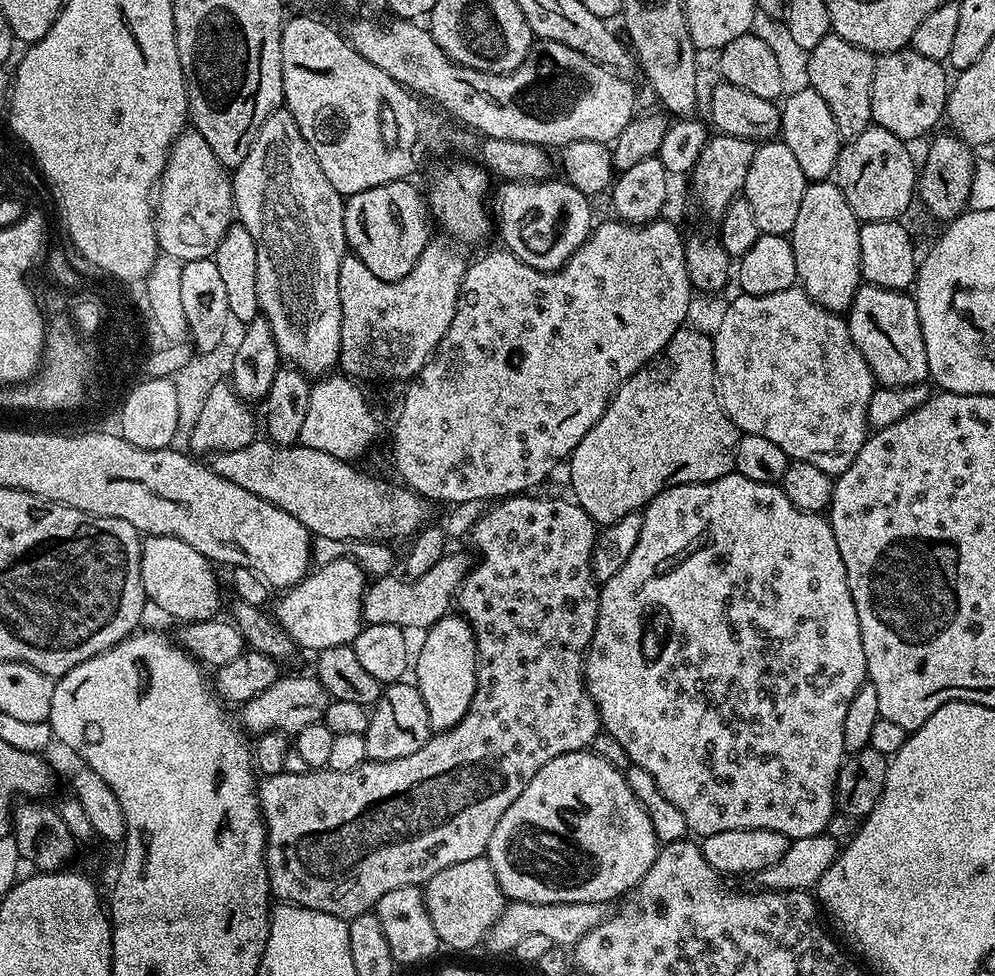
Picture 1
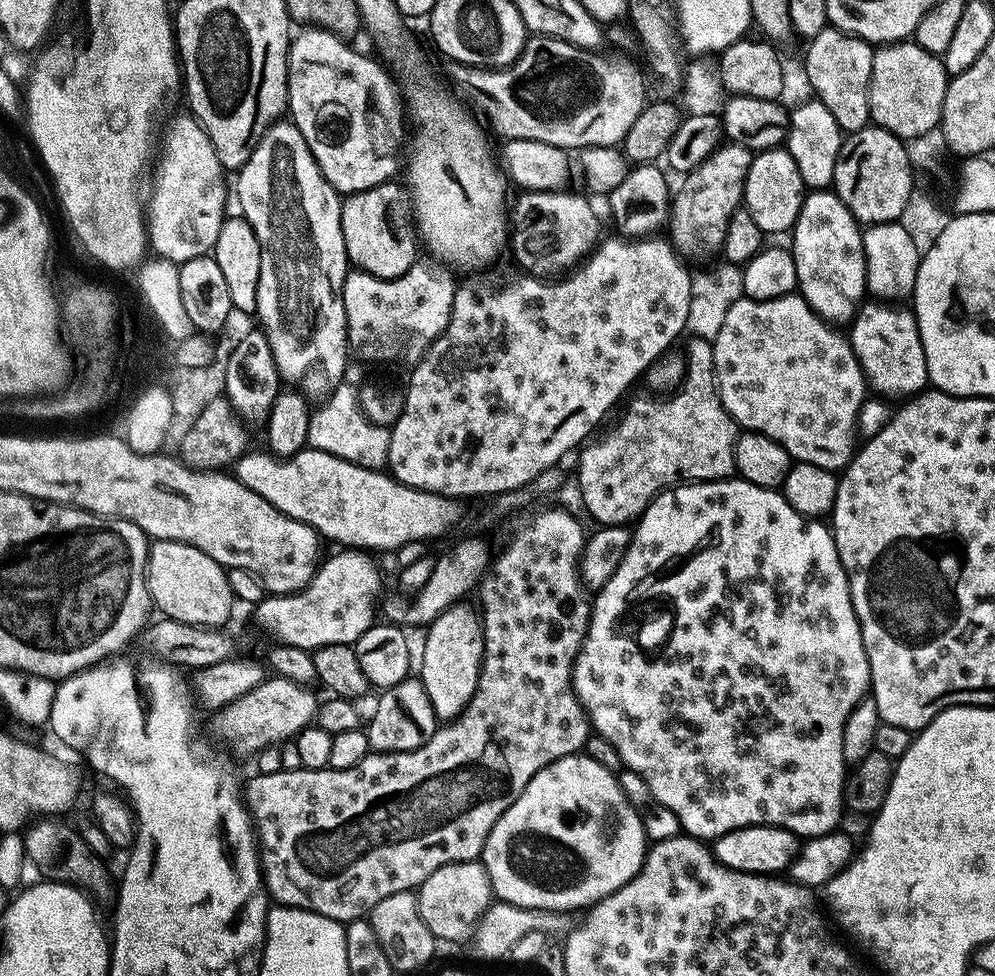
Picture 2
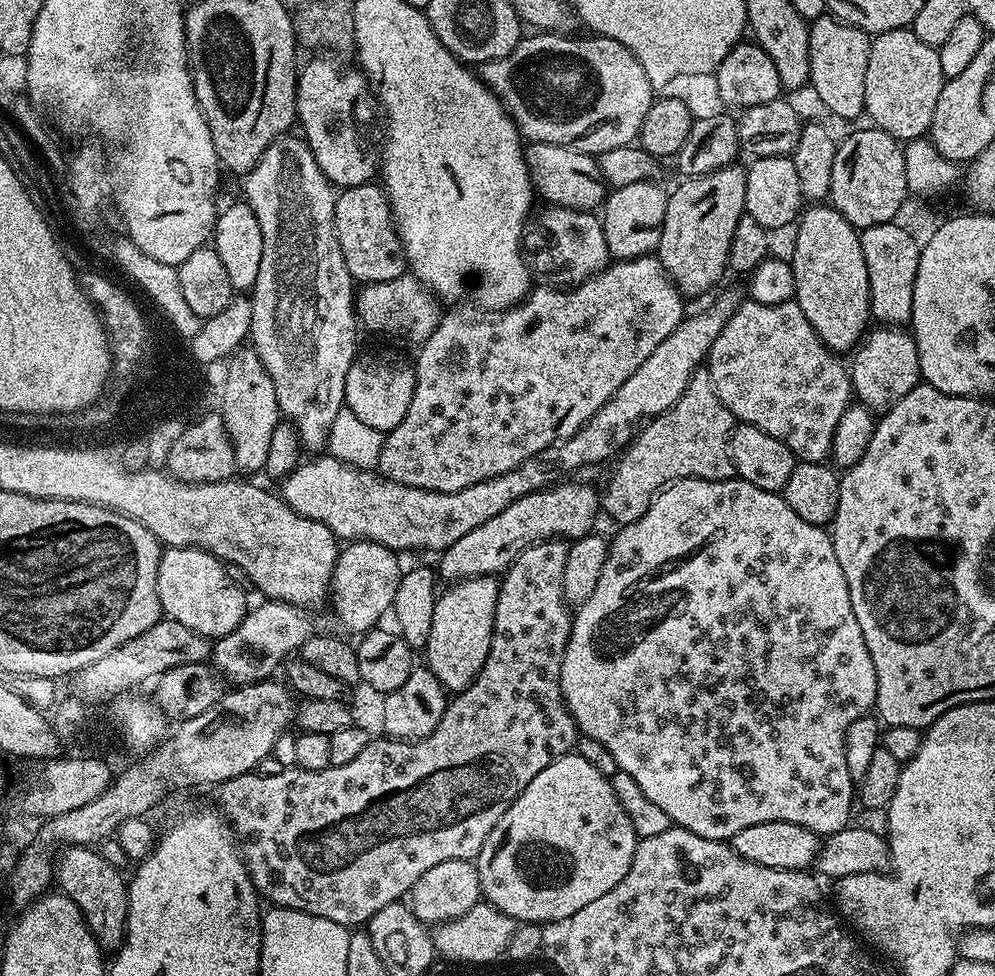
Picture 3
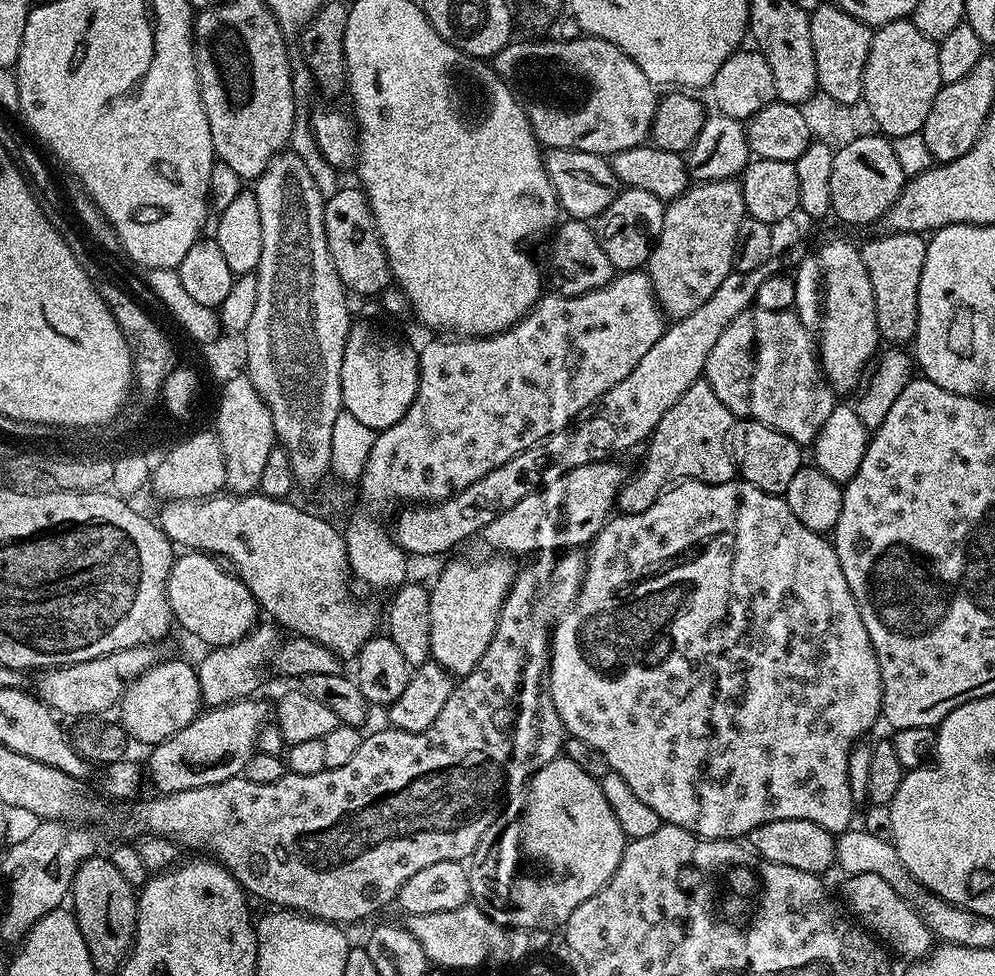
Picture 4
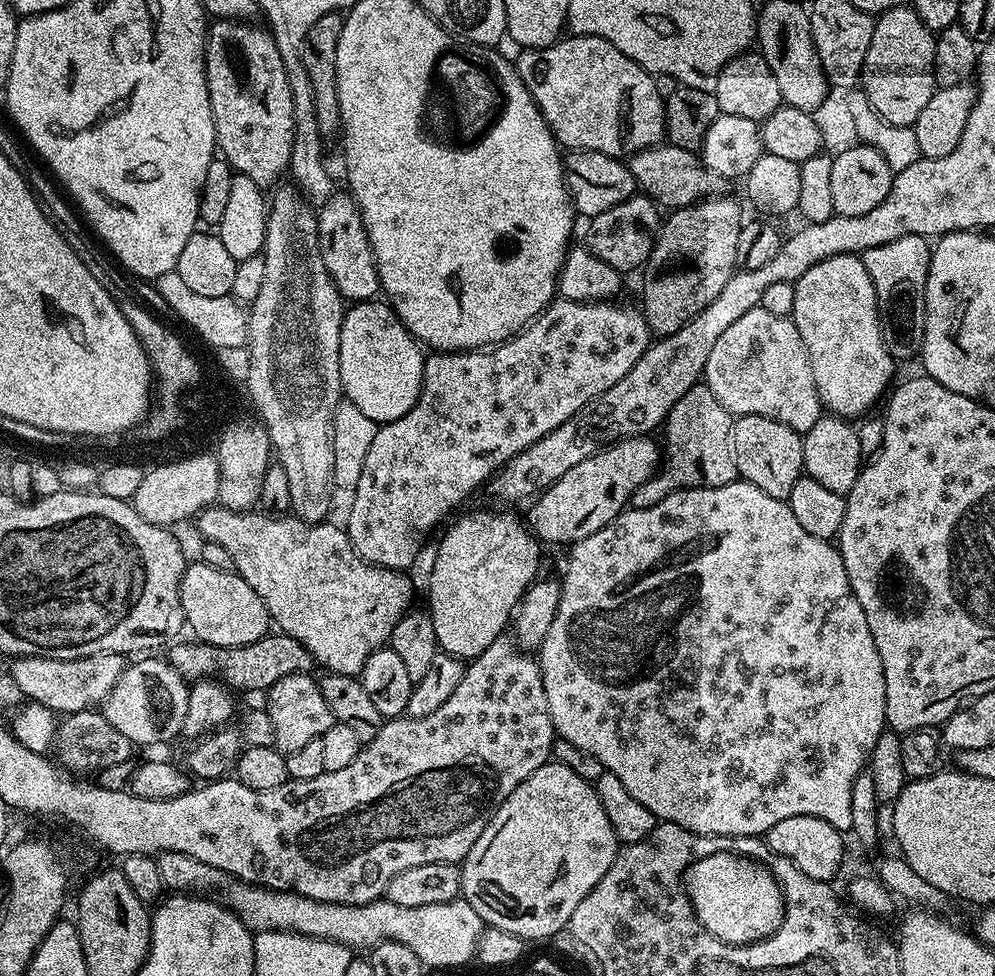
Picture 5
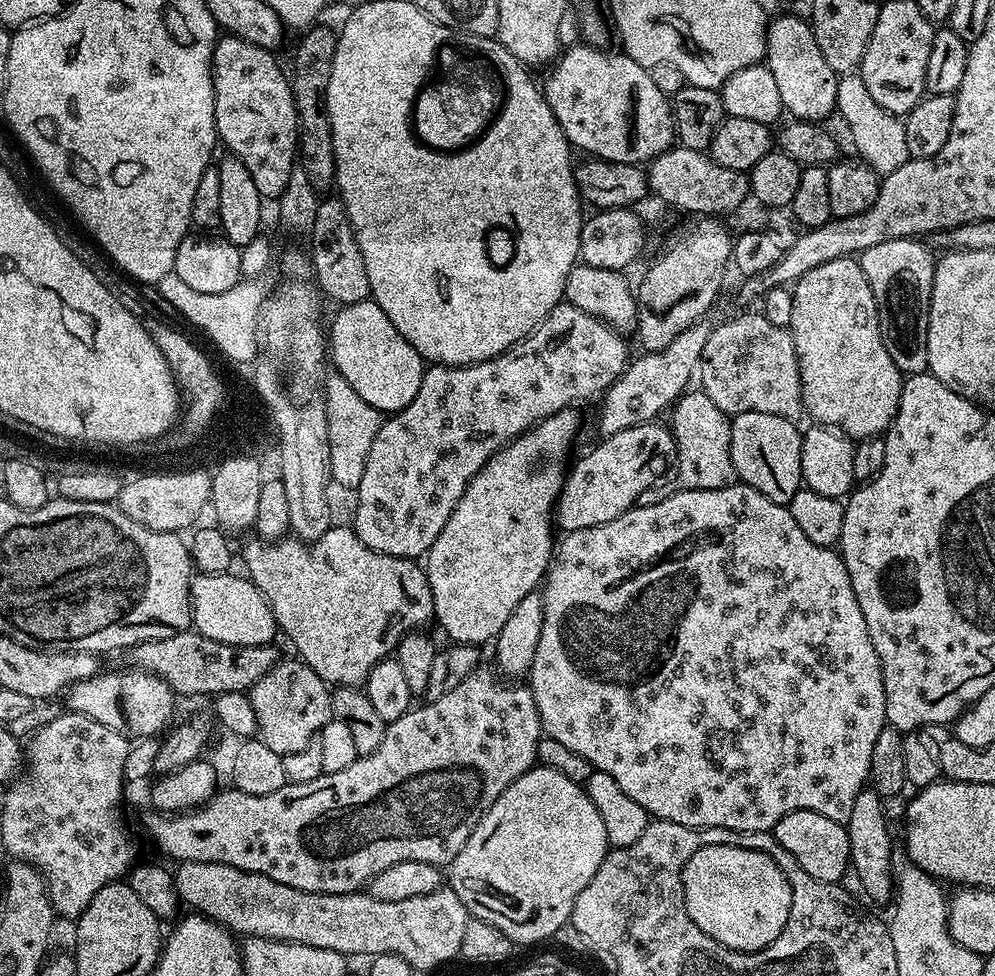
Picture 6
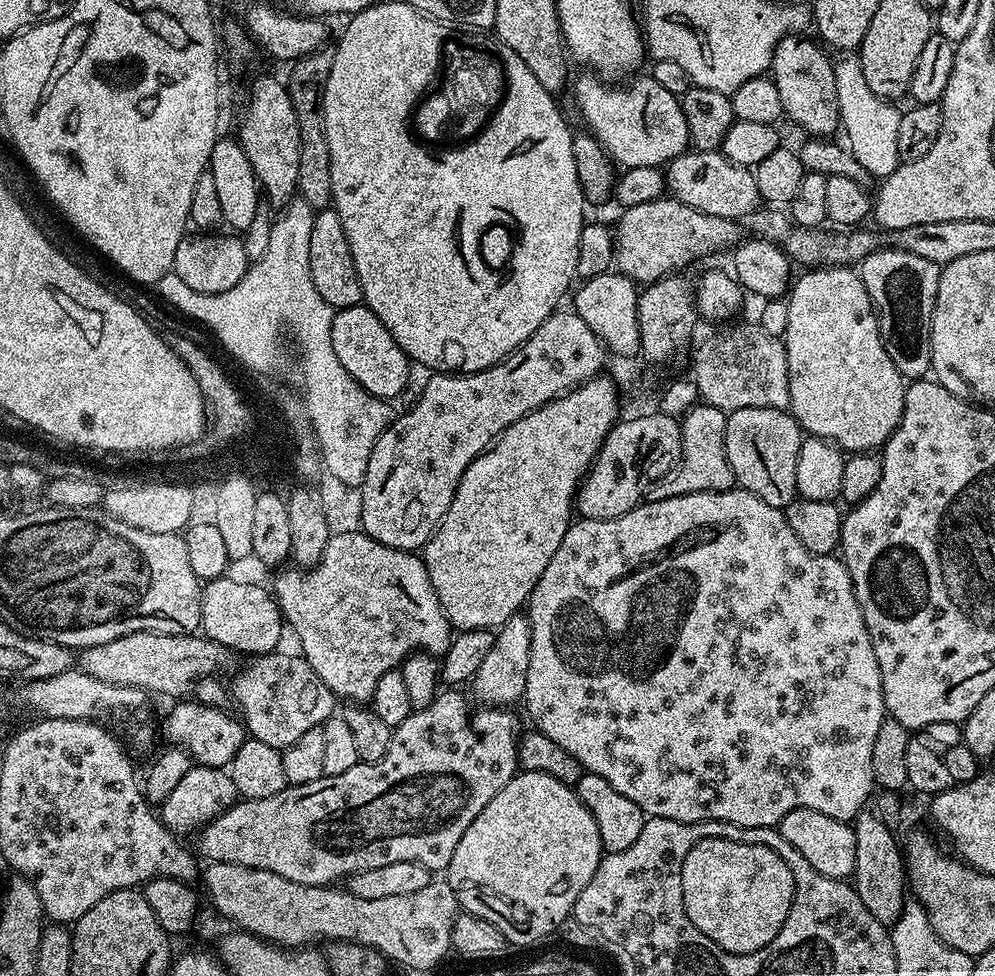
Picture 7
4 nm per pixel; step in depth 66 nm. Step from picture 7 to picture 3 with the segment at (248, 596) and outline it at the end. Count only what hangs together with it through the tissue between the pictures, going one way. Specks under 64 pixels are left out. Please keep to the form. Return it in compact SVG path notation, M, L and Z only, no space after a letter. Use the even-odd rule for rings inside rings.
M169 548L160 553L158 566L158 598L160 611L174 622L182 622L199 636L219 638L230 634L242 622L250 604L244 601L245 589L230 580L225 565L210 552L200 548Z

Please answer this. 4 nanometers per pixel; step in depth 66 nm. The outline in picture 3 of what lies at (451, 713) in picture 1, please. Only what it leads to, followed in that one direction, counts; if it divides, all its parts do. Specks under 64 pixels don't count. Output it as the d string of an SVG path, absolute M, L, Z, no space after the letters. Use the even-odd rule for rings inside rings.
M475 576L449 583L445 587L448 589L437 595L428 635L426 667L449 693L455 694L469 688L486 662L492 645L497 587L496 576Z

